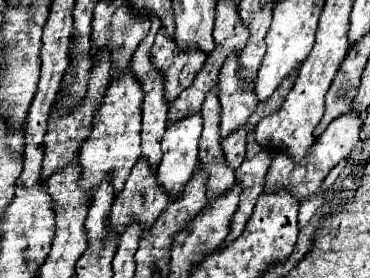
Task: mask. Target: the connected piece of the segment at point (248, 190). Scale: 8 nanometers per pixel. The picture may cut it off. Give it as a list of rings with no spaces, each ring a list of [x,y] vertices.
[[[247,134],[247,154],[245,154],[245,160],[239,166],[239,170],[235,170],[235,182],[239,182],[239,186],[241,186],[239,206],[233,214],[231,230],[225,238],[225,242],[221,244],[223,248],[233,244],[235,238],[241,236],[241,232],[253,212],[255,200],[263,192],[263,182],[265,182],[265,174],[267,174],[269,166],[271,166],[271,154],[267,154],[267,150],[259,150],[259,146],[255,146],[253,134]]]

